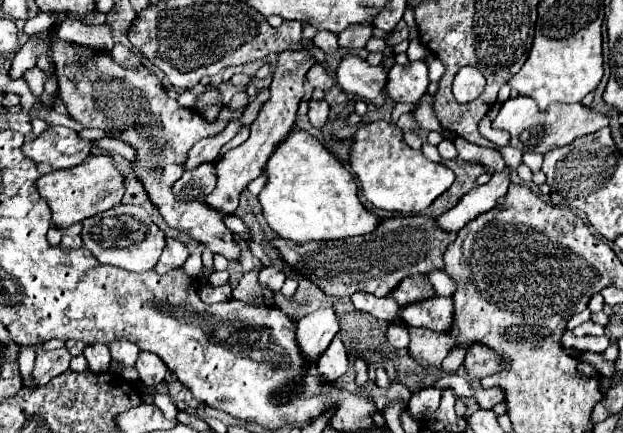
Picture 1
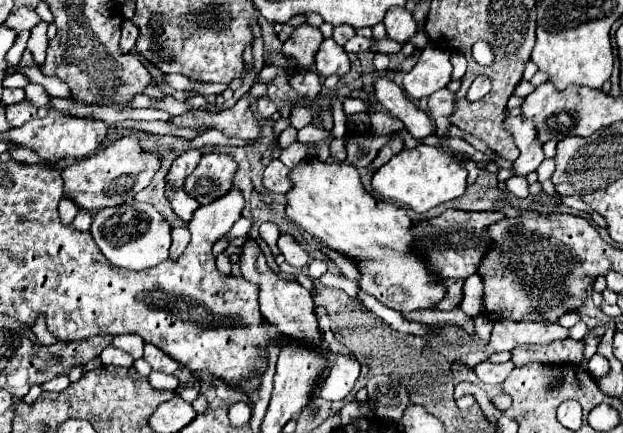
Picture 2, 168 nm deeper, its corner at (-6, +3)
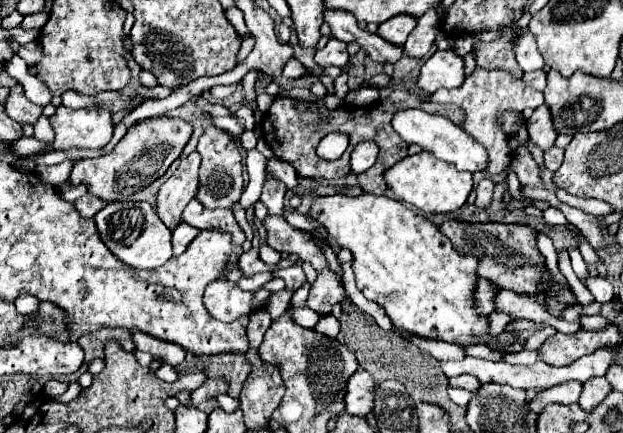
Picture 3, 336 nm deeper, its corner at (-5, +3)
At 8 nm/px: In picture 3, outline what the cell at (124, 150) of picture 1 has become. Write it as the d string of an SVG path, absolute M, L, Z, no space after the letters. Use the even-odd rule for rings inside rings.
M192 199L188 203L188 207L184 209L182 217L186 223L190 223L192 227L199 230L209 229L230 233L234 245L242 245L246 239L244 231L236 223L234 213L230 209L206 209L204 205L200 205L198 199Z

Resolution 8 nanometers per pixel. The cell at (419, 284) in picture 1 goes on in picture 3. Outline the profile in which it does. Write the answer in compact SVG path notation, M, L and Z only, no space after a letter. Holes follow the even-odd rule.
M486 279L478 281L476 287L476 307L482 315L490 315L494 313L494 297L498 293L498 287Z

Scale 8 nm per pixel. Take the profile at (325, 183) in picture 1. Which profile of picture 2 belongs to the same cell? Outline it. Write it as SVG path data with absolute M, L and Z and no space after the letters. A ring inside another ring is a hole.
M307 157L289 171L291 189L285 193L287 219L305 233L321 239L323 245L349 255L361 269L361 289L395 311L429 309L443 299L445 289L429 273L427 265L411 253L411 219L397 203L385 203L369 195L353 165L337 161L323 163Z

